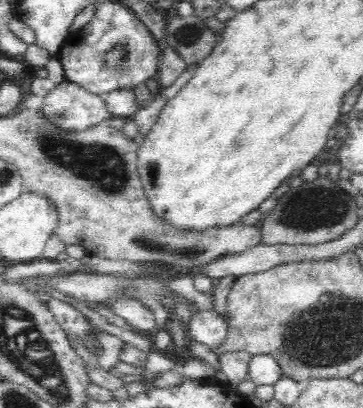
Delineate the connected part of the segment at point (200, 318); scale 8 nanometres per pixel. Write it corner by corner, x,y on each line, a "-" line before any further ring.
199,311
192,314
187,331
197,342
216,351
228,337
228,321
216,311

